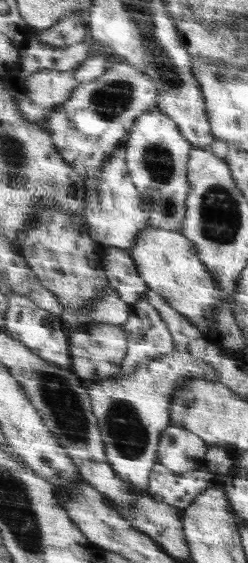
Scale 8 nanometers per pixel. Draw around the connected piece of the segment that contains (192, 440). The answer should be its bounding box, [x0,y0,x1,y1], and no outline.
[160,424,210,472]

